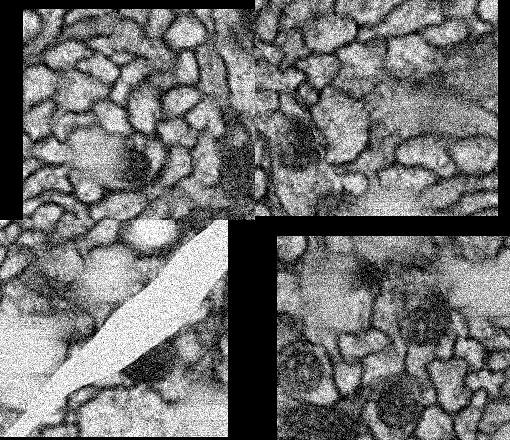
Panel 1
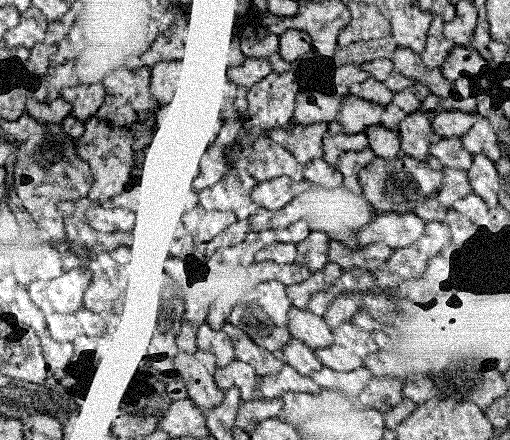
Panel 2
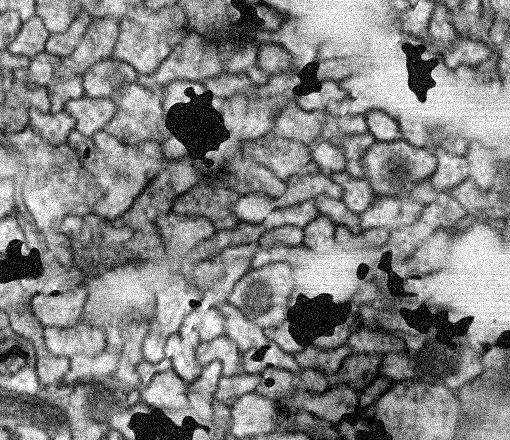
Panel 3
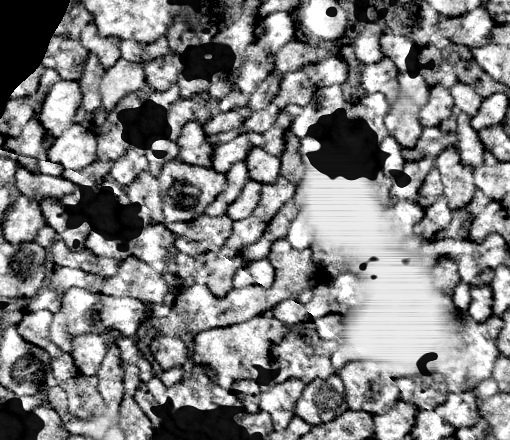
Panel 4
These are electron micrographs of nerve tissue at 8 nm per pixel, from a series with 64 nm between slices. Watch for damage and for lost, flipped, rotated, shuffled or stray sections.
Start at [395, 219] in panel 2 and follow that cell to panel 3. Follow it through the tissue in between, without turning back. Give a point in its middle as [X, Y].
[393, 213]

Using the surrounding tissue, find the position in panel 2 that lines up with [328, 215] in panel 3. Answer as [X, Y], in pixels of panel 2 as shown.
[322, 232]

